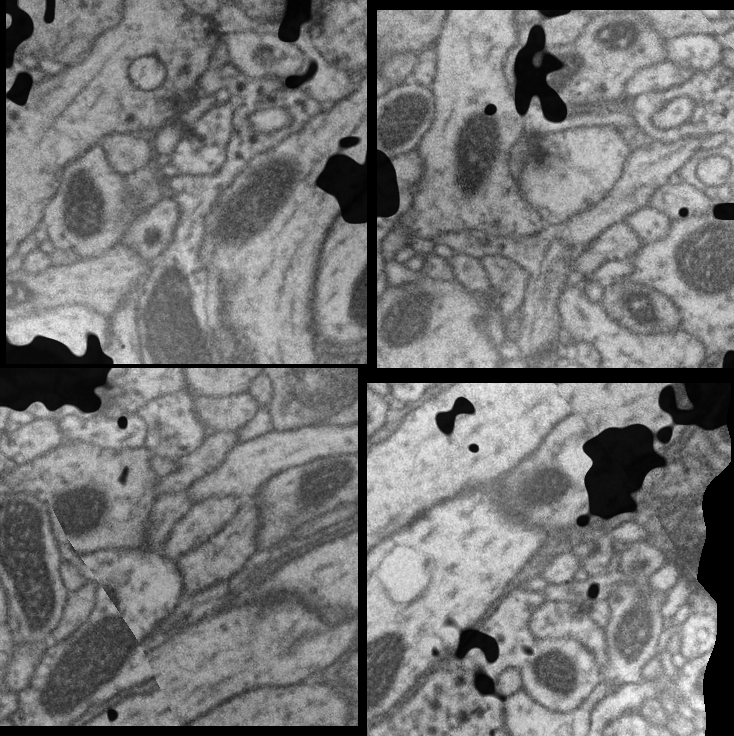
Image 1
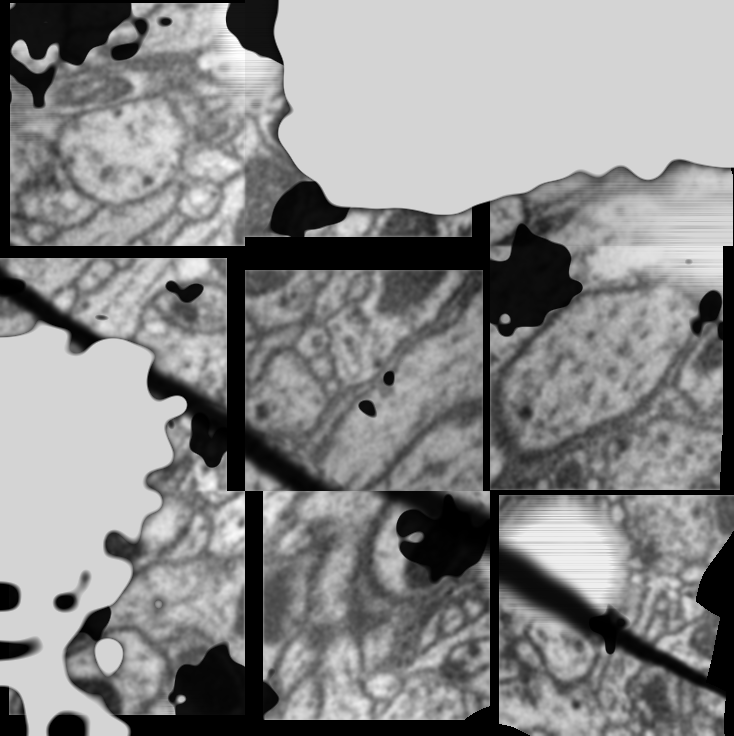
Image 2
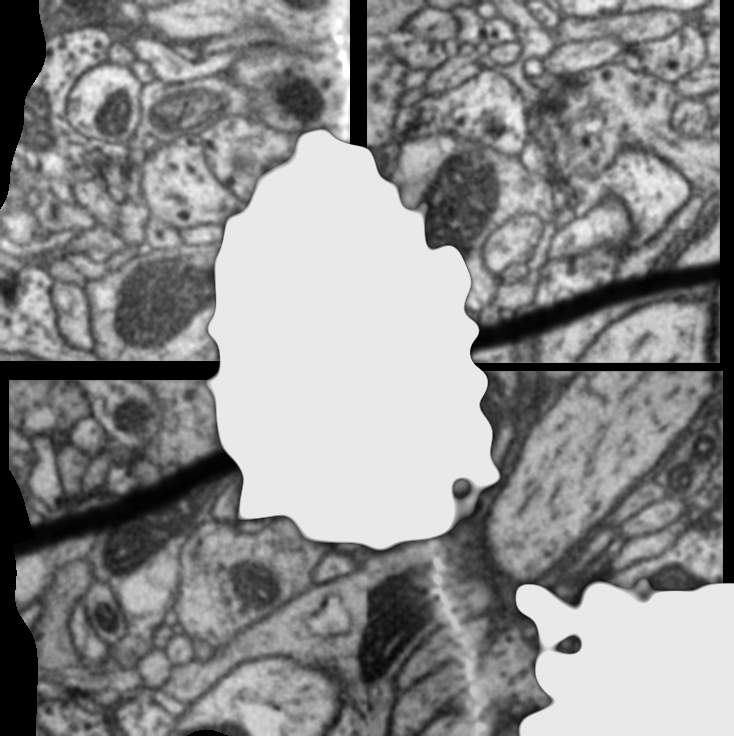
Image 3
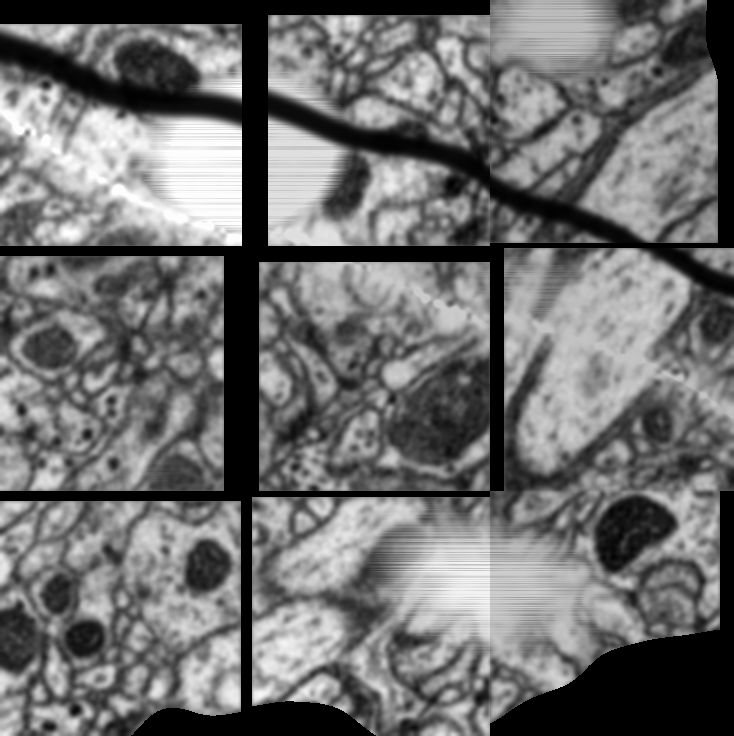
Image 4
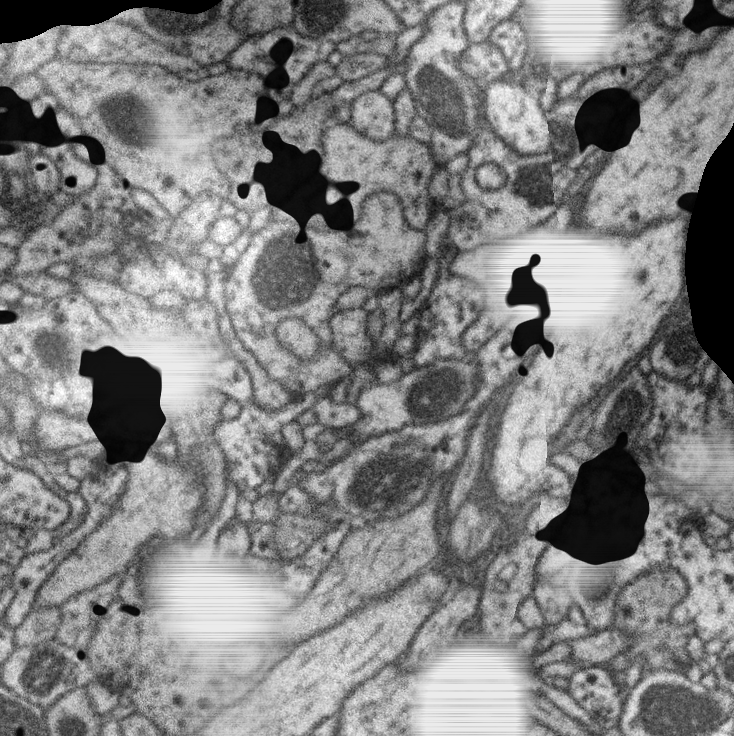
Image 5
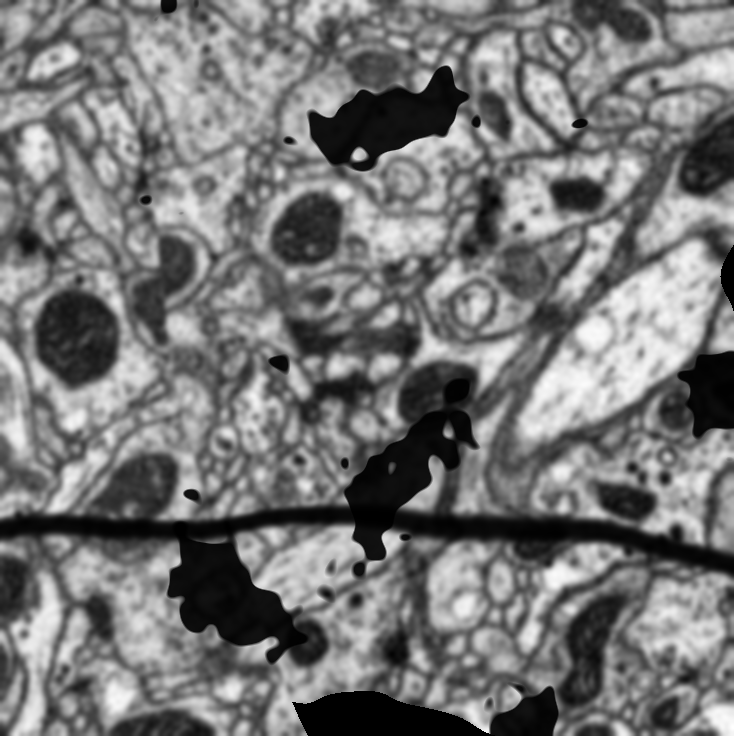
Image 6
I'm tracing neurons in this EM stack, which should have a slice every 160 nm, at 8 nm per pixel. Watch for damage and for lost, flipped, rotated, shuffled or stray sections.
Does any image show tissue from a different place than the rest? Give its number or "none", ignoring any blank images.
none

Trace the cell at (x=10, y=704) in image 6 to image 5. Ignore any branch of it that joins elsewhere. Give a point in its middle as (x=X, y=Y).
(x=73, y=725)

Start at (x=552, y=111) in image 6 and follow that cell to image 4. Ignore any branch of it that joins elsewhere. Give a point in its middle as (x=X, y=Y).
(x=523, y=105)

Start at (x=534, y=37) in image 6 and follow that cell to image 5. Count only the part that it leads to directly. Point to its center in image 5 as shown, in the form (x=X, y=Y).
(x=485, y=63)

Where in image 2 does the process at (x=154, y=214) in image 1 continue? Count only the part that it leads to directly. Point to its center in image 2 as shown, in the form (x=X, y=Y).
(x=192, y=545)

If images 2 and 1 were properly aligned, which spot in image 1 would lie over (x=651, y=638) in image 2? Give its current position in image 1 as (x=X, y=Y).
(x=643, y=676)

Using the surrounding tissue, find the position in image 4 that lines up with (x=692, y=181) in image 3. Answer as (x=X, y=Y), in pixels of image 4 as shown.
(x=575, y=120)

